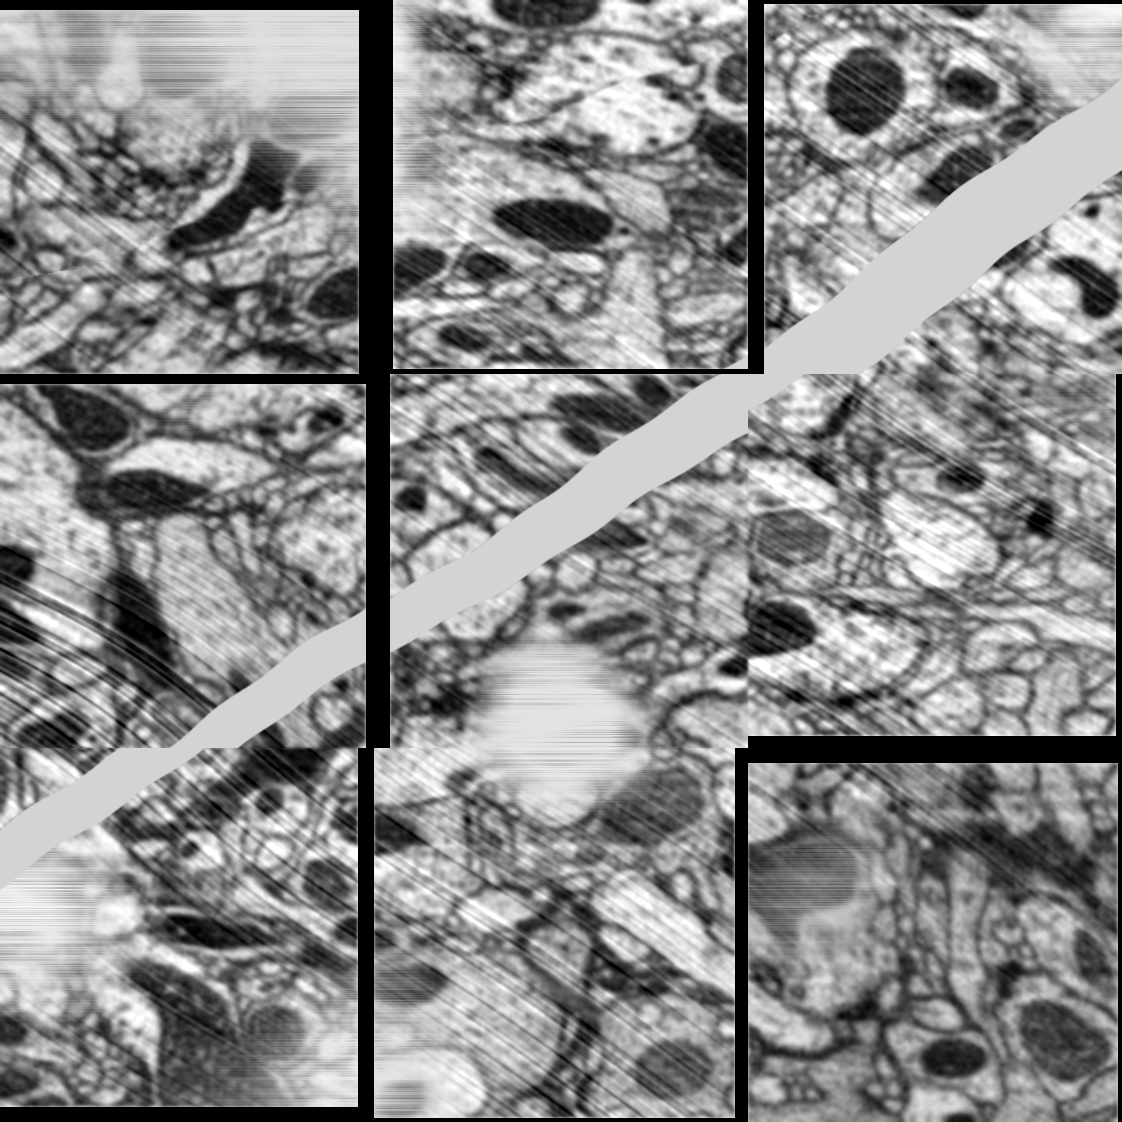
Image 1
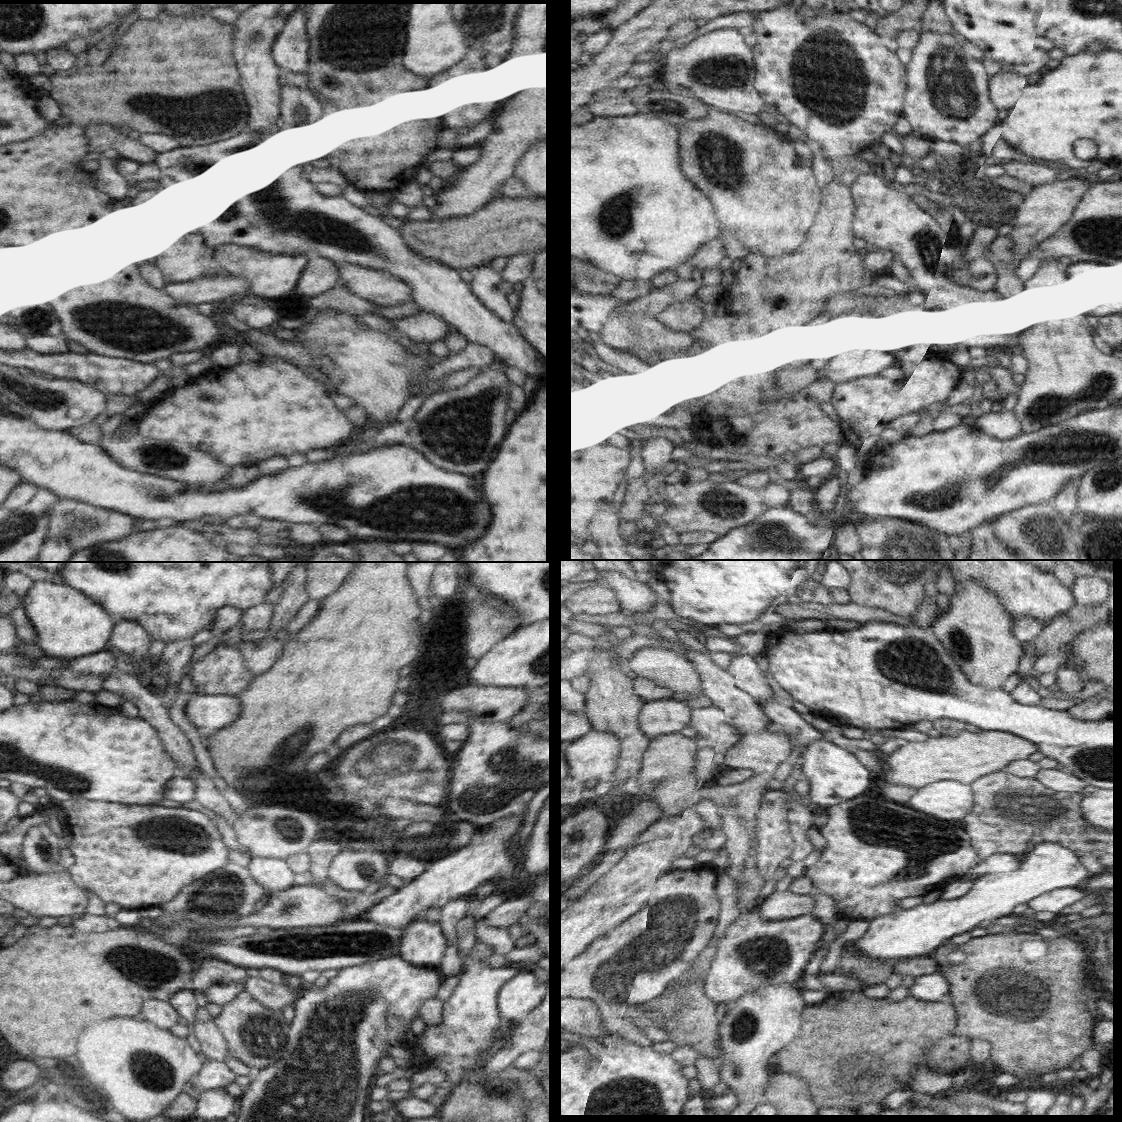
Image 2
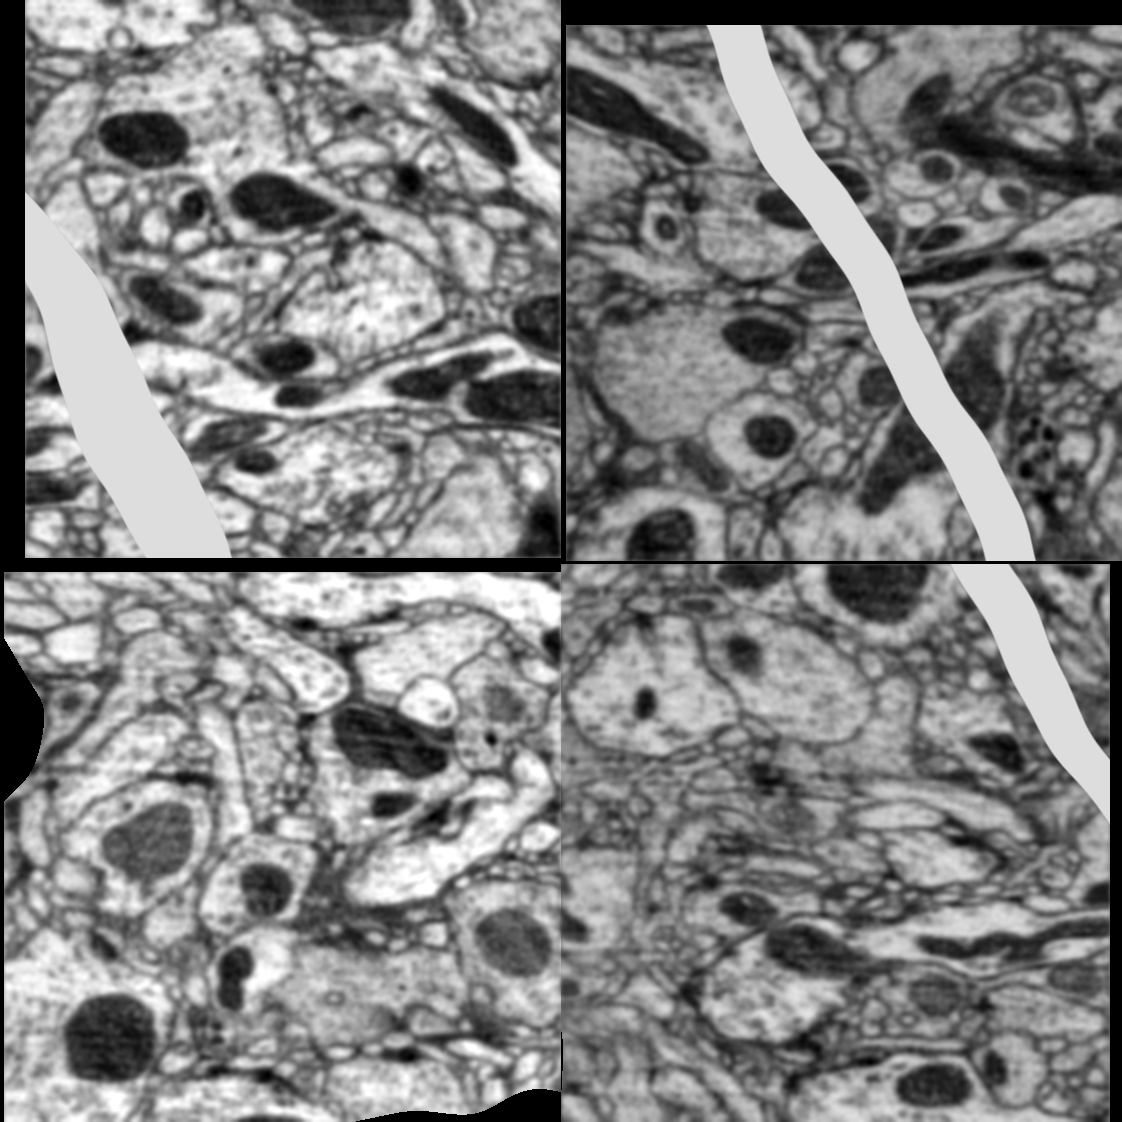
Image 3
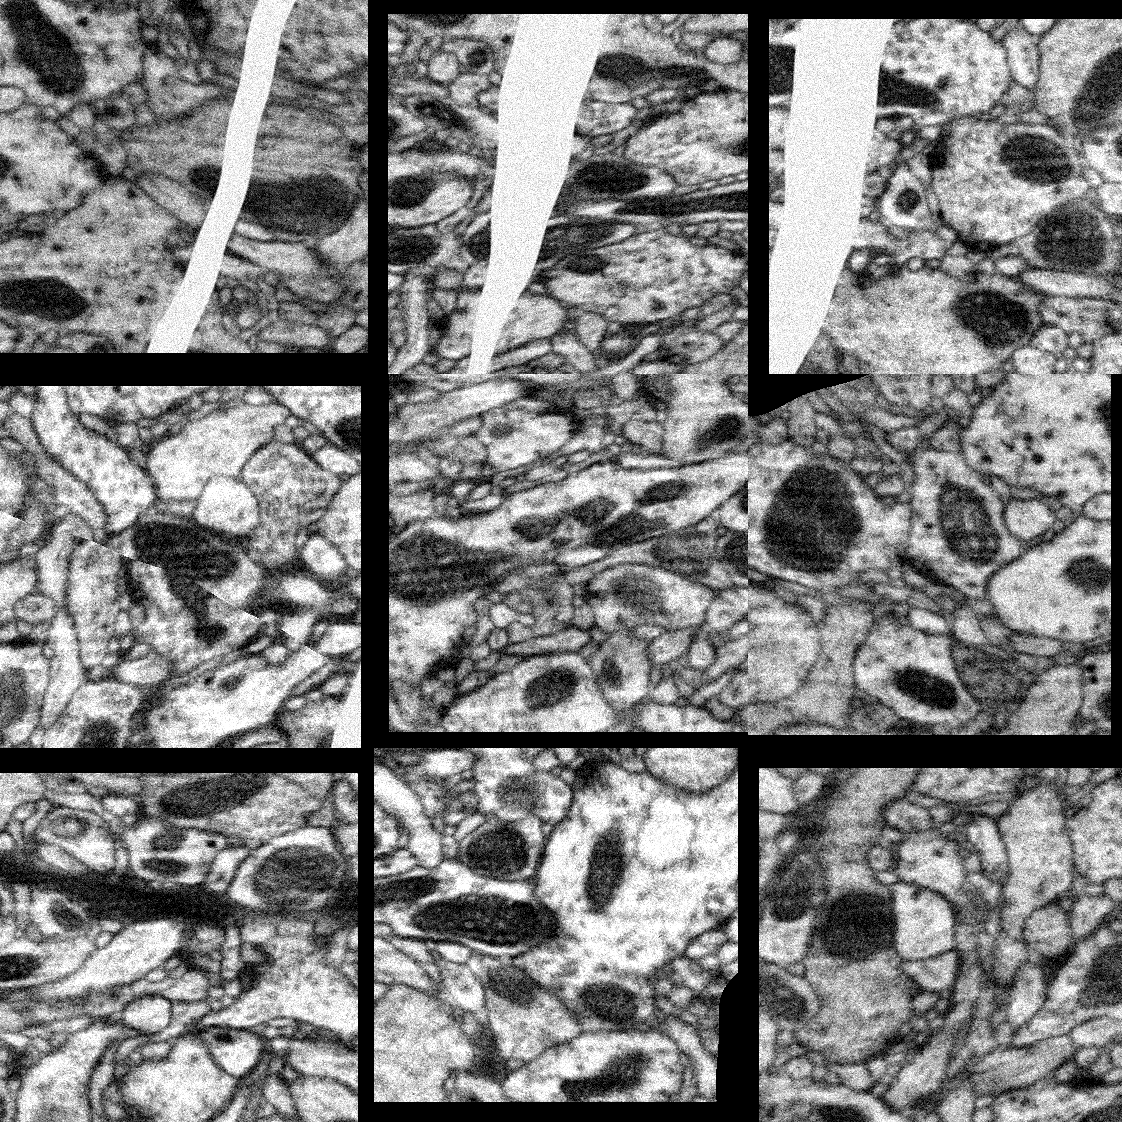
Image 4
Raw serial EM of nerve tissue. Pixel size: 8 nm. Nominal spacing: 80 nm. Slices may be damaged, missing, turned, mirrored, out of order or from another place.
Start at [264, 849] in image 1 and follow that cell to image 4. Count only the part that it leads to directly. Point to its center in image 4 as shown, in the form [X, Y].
[1118, 199]

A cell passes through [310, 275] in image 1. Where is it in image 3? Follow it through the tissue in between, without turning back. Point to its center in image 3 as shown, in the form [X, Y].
[345, 150]

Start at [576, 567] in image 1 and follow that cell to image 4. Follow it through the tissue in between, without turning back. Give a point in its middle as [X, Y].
[416, 293]

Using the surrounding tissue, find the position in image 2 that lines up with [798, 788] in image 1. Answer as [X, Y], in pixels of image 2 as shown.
[898, 772]

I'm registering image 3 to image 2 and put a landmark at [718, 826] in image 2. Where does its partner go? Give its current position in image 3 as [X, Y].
[201, 737]

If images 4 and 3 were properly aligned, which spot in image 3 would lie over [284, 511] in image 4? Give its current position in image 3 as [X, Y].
[490, 718]

